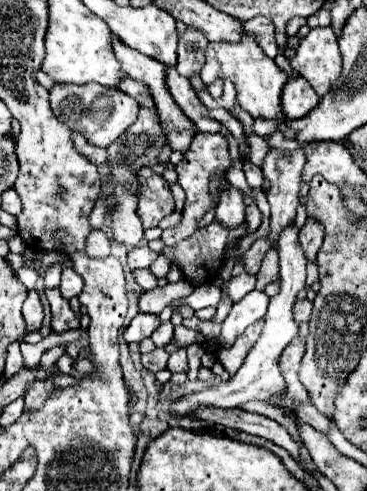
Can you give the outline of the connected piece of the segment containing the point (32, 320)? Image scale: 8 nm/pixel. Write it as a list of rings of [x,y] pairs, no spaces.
[[[30,290],[26,300],[24,300],[24,320],[28,324],[28,332],[34,332],[34,330],[40,330],[42,326],[42,318],[44,318],[44,312],[42,312],[42,302],[38,298],[38,292],[36,290]]]

